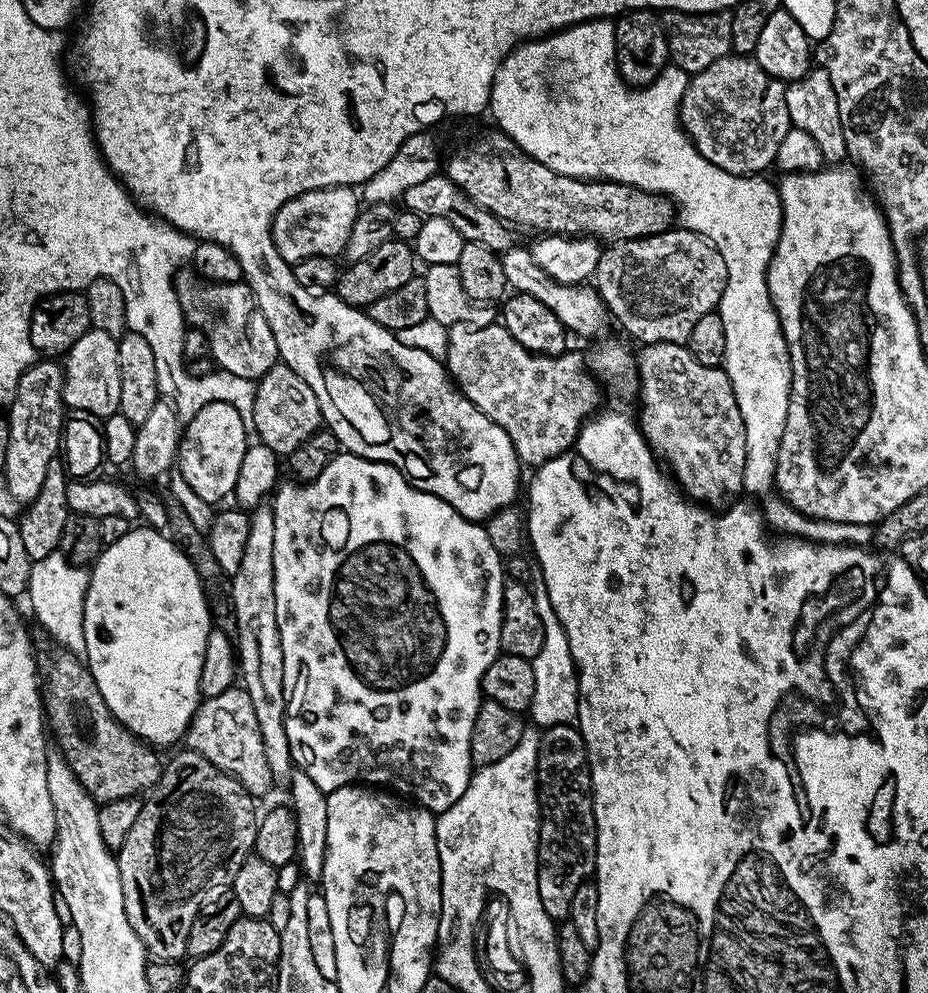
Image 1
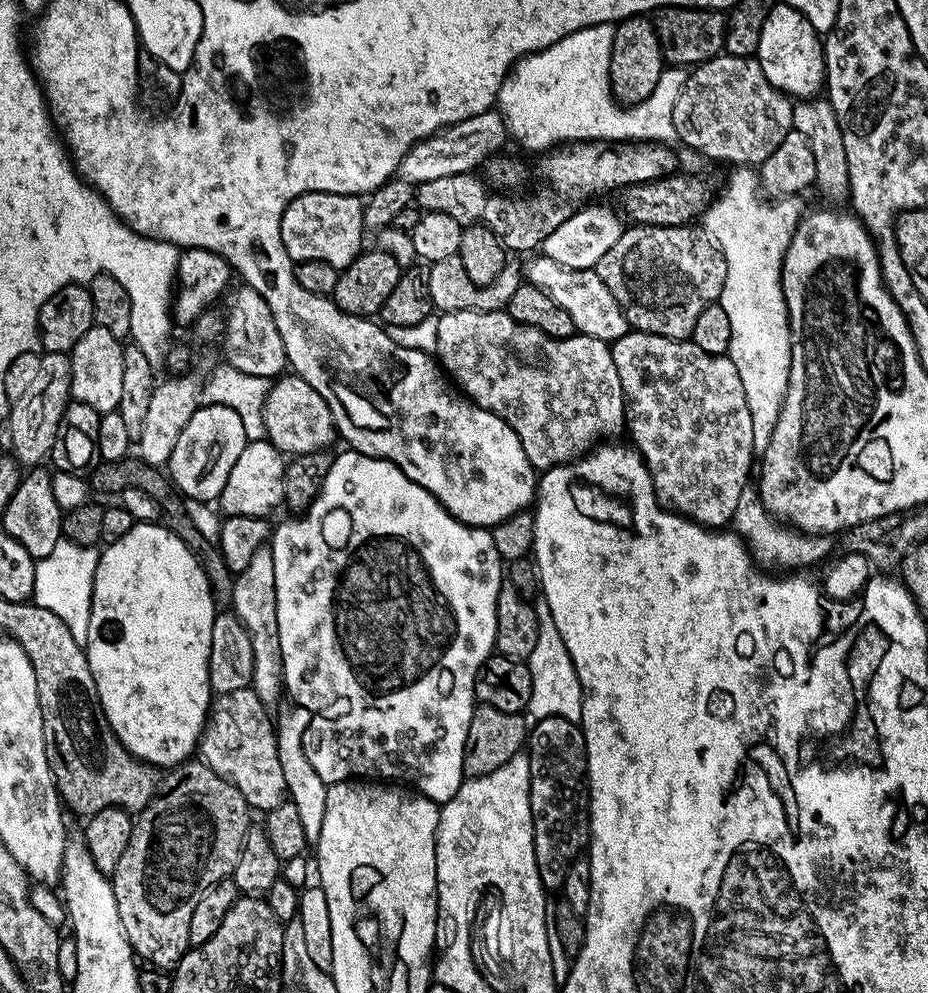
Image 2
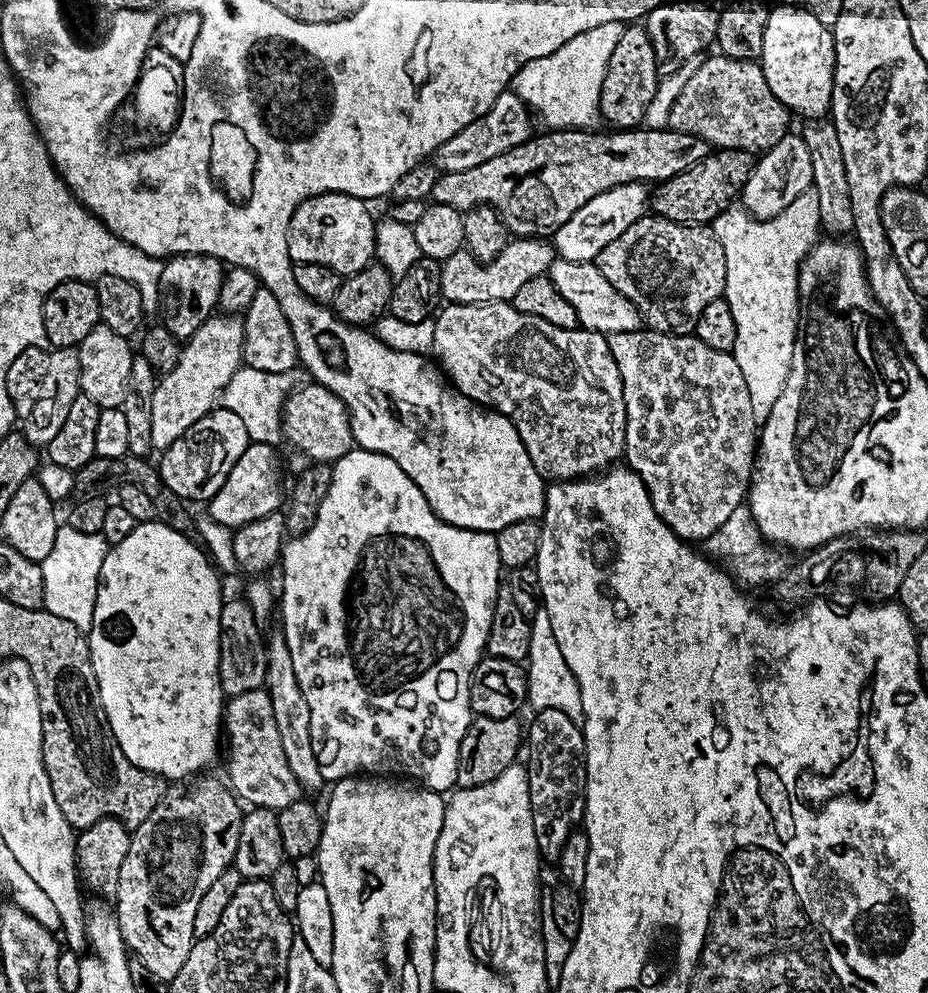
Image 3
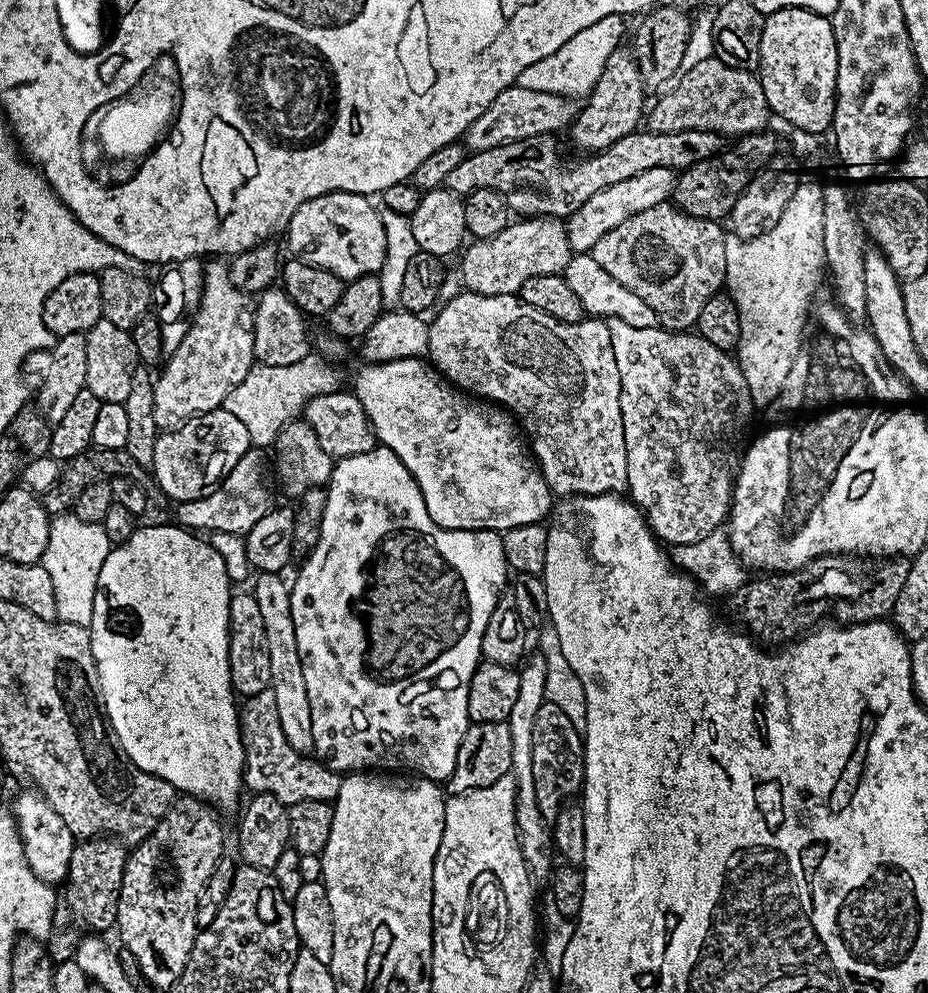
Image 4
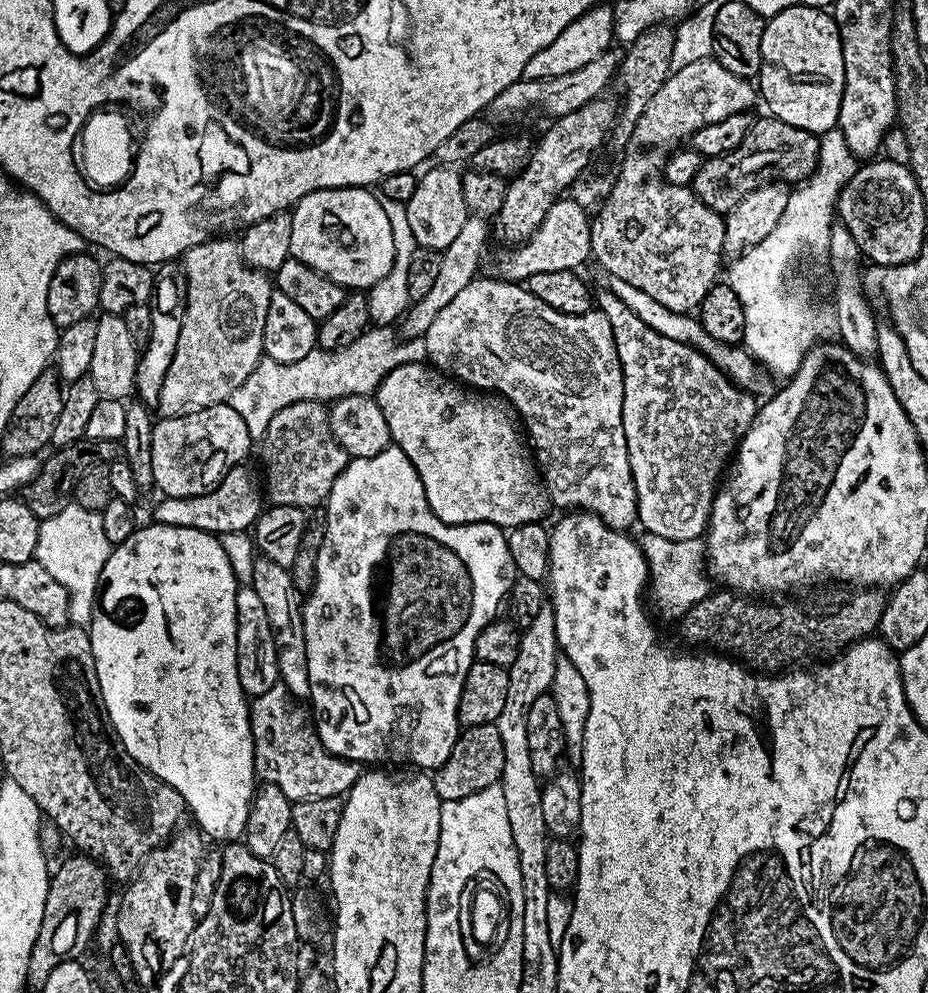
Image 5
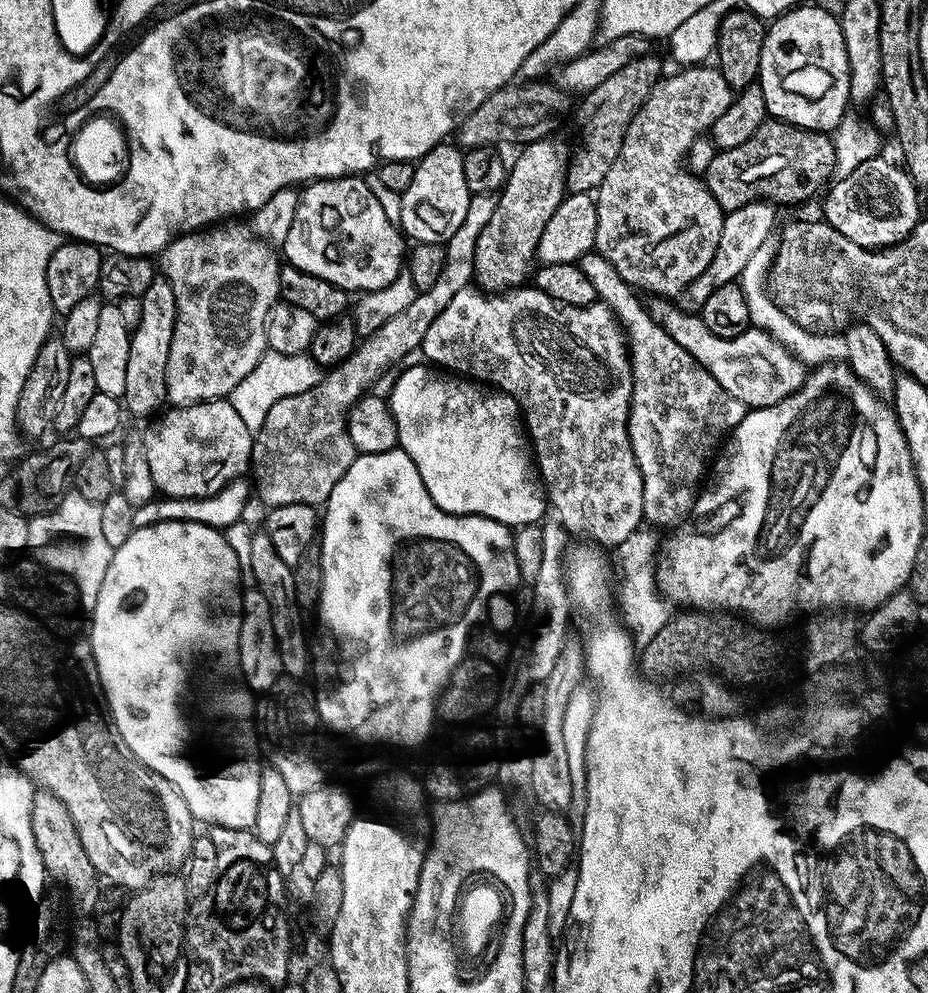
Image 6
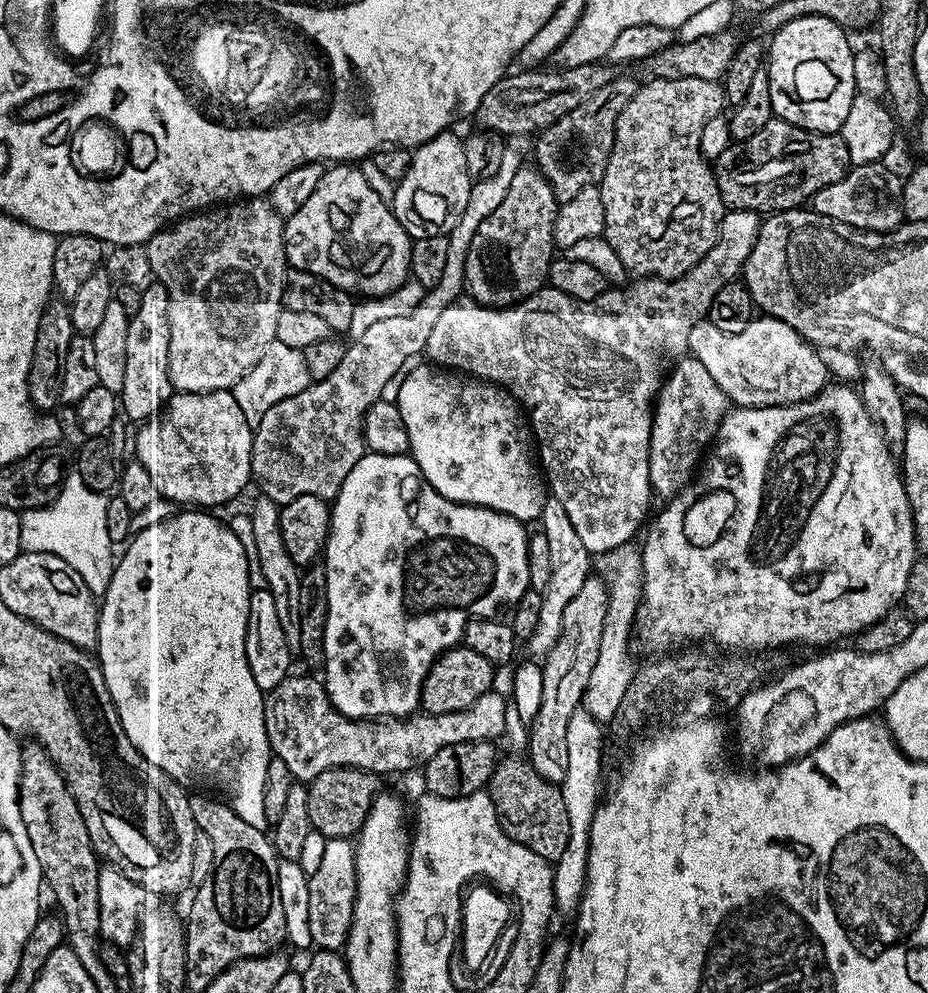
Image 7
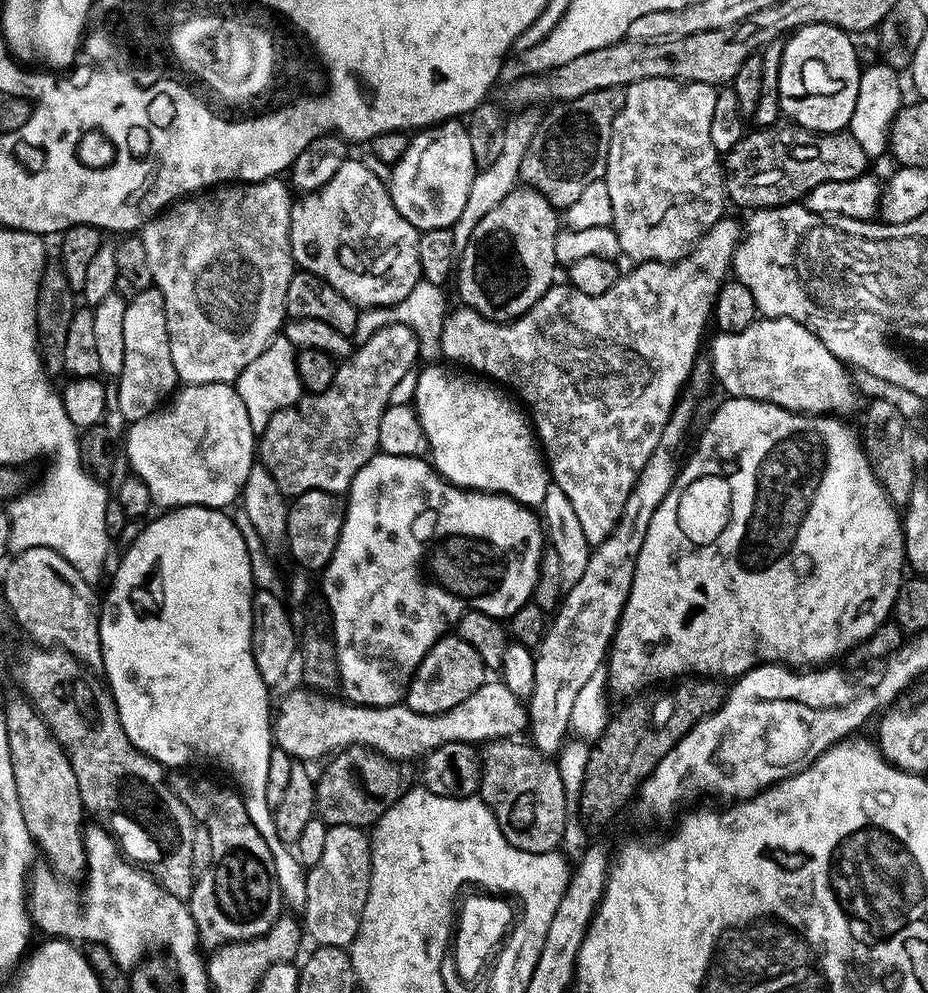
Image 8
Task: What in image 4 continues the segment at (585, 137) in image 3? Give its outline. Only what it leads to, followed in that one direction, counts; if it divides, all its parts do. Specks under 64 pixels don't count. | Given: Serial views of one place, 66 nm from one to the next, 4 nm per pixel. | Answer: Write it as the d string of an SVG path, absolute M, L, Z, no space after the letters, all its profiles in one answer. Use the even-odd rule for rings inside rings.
M695 128L681 132L653 132L637 130L618 138L614 146L601 152L585 155L571 168L560 161L560 152L556 149L555 135L522 138L494 150L482 150L465 155L454 170L450 170L446 186L451 192L467 194L479 188L489 188L500 192L508 201L513 213L524 218L567 218L573 216L579 208L598 190L614 186L631 176L642 174L642 170L671 168L683 170L703 160L714 158L726 147L725 137L715 130Z

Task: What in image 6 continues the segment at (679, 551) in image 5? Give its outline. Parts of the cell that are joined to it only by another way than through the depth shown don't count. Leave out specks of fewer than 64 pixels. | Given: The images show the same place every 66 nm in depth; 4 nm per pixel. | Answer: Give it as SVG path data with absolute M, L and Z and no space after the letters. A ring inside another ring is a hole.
M644 531L630 534L630 538L614 548L614 560L618 565L618 616L624 627L632 633L633 641L640 646L652 641L654 634L658 634L658 630L662 630L662 626L666 626L666 622L674 615L673 605L658 591L656 579L658 549L662 540L655 536L655 531Z

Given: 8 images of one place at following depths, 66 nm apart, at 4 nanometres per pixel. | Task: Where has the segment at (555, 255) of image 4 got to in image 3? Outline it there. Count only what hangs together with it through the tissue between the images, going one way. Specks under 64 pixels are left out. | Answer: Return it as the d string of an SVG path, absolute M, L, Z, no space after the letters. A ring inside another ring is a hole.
M544 238L509 239L502 254L488 264L473 258L467 248L459 248L441 263L440 295L449 304L490 304L493 300L510 302L514 294L518 294L518 289L530 282L530 278L545 275L553 259L553 245Z

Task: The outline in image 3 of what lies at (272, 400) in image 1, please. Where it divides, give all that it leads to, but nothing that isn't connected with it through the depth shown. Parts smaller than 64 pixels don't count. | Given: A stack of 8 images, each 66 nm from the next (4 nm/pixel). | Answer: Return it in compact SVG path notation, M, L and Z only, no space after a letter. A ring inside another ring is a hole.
M315 382L301 383L296 391L288 395L284 403L282 436L300 452L305 452L312 462L335 462L343 458L354 447L352 423L348 408L330 390Z

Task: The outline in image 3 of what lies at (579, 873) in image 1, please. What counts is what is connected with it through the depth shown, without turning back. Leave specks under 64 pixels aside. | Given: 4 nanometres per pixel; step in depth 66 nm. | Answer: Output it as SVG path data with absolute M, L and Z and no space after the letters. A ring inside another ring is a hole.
M541 708L526 724L526 767L532 803L532 821L536 850L545 861L559 861L567 840L581 827L584 819L584 795L588 785L588 767L581 725L570 722L562 710Z

